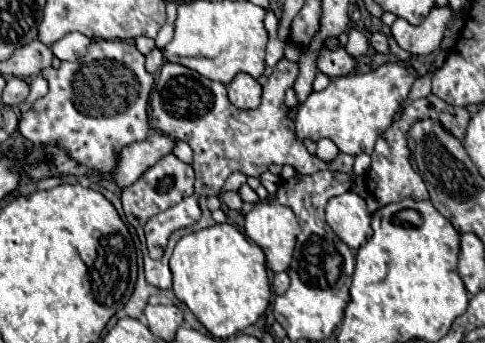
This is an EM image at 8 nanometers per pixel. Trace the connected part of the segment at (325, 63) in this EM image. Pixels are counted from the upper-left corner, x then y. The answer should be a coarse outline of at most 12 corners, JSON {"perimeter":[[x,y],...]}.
{"perimeter":[[348,34],[340,36],[338,50],[318,54],[318,70],[330,78],[354,70],[354,58],[346,54]]}

